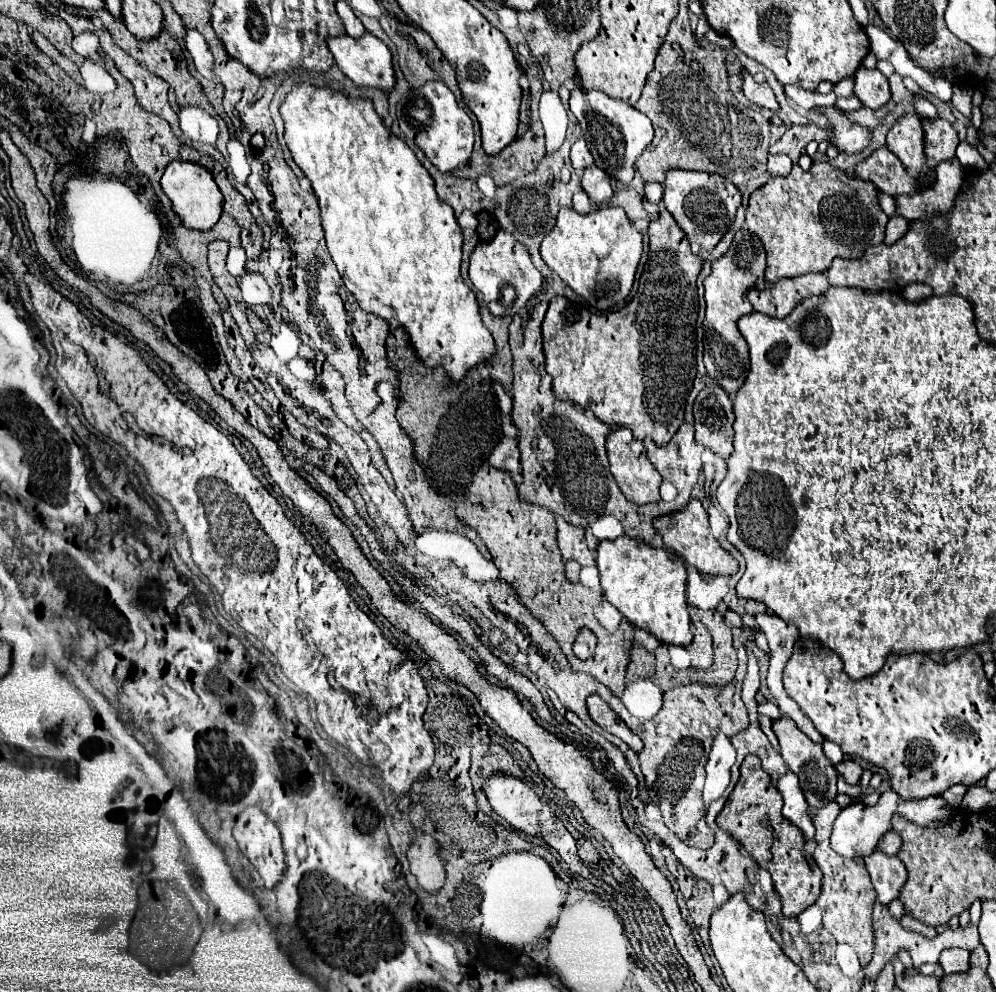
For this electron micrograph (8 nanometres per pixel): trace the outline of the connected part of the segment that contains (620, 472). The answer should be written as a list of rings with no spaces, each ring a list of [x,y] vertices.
[[[615,428],[607,436],[607,456],[611,464],[611,474],[617,480],[617,486],[627,496],[627,500],[635,504],[649,504],[659,502],[659,486],[661,486],[661,474],[655,470],[655,466],[649,462],[647,452],[643,448],[643,442],[635,440],[633,434],[627,428]]]

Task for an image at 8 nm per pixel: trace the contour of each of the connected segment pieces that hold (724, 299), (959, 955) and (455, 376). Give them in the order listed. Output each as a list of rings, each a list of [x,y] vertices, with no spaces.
[[[739,230],[731,242],[727,254],[713,262],[711,274],[705,278],[705,368],[707,374],[729,394],[733,396],[749,372],[749,350],[741,332],[737,330],[737,320],[745,314],[753,312],[751,302],[747,300],[747,292],[757,286],[759,276],[765,272],[765,248],[761,240],[749,230]]]
[[[951,948],[951,950],[943,950],[939,964],[943,966],[945,974],[953,974],[953,972],[967,972],[969,968],[969,952],[963,948]]]
[[[299,82],[291,94],[285,98],[285,102],[281,104],[281,116],[285,120],[285,142],[287,148],[295,160],[295,164],[303,170],[303,174],[307,176],[307,180],[313,186],[315,196],[319,198],[319,206],[321,206],[321,222],[323,222],[323,230],[325,230],[325,238],[327,238],[327,248],[333,256],[333,262],[347,286],[347,290],[357,298],[359,306],[363,306],[369,314],[379,316],[381,320],[401,326],[405,328],[405,332],[409,334],[409,344],[413,346],[417,358],[423,362],[425,368],[443,368],[445,374],[449,376],[451,384],[461,384],[469,370],[473,370],[479,364],[485,364],[487,360],[491,360],[491,356],[495,354],[495,340],[491,336],[491,332],[485,328],[481,314],[479,314],[479,302],[475,292],[471,290],[469,284],[465,284],[465,280],[459,274],[461,268],[461,244],[463,244],[463,232],[461,226],[455,220],[453,208],[447,206],[445,202],[439,200],[435,188],[433,188],[433,178],[429,176],[429,172],[419,164],[419,160],[415,158],[413,150],[397,136],[393,136],[385,124],[381,122],[381,118],[377,116],[377,112],[373,110],[373,104],[369,100],[347,100],[341,92],[333,92],[329,88],[315,88],[311,84]]]

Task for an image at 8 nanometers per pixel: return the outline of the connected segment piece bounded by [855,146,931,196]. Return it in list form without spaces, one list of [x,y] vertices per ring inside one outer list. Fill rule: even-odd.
[[[887,146],[877,148],[867,160],[863,160],[855,168],[855,174],[863,180],[873,182],[881,192],[891,196],[917,194],[931,182],[927,174],[913,178],[903,162],[899,162],[899,158],[891,150],[887,150]]]

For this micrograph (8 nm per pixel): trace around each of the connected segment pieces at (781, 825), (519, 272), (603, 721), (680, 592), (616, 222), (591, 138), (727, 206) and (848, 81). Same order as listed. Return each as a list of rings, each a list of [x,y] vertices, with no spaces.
[[[749,754],[741,764],[741,778],[725,802],[725,808],[717,816],[719,828],[729,832],[759,864],[765,868],[775,884],[775,890],[783,904],[787,918],[799,916],[805,908],[815,904],[821,892],[821,870],[813,858],[805,852],[805,838],[795,824],[781,814],[783,798],[773,786],[769,774],[761,768],[761,760]]]
[[[499,230],[493,240],[477,244],[469,262],[469,278],[493,316],[515,316],[543,286],[543,276],[533,266],[527,248],[505,230]]]
[[[593,694],[593,696],[587,698],[587,710],[589,710],[591,720],[593,720],[595,724],[599,724],[605,732],[609,732],[609,734],[621,738],[621,740],[623,740],[631,750],[635,750],[635,752],[641,752],[641,750],[643,750],[643,742],[639,740],[639,736],[635,736],[635,734],[627,728],[627,724],[625,724],[597,694]]]
[[[629,536],[603,540],[597,548],[597,568],[605,600],[611,602],[633,626],[657,636],[663,644],[687,646],[693,640],[689,606],[685,606],[683,560],[665,548],[653,548]]]
[[[619,206],[595,210],[585,216],[571,208],[561,208],[555,228],[541,242],[541,256],[575,294],[599,310],[611,310],[631,292],[643,252],[641,240],[643,236],[631,226]]]
[[[577,82],[577,88],[571,92],[569,108],[577,116],[581,128],[583,128],[583,136],[595,158],[595,166],[601,168],[603,172],[607,172],[607,176],[615,184],[629,186],[629,182],[633,180],[633,174],[635,174],[635,160],[643,154],[643,148],[647,148],[647,144],[651,144],[651,140],[653,140],[651,120],[645,114],[641,114],[639,110],[635,110],[633,106],[629,106],[627,102],[609,98],[607,94],[603,94],[599,90],[581,92],[579,82]]]
[[[671,170],[667,172],[663,184],[663,204],[673,214],[681,230],[687,234],[693,248],[713,250],[717,242],[727,234],[735,220],[735,212],[741,206],[741,192],[733,182],[719,174],[691,172],[691,170]]]
[[[851,76],[851,78],[843,78],[841,82],[837,82],[835,88],[833,88],[833,92],[837,96],[851,96],[853,94],[853,88],[855,88],[855,78]]]

